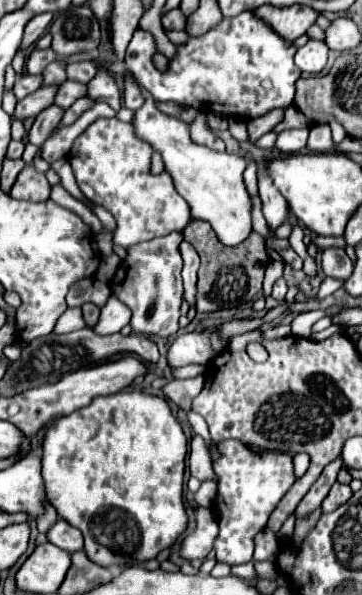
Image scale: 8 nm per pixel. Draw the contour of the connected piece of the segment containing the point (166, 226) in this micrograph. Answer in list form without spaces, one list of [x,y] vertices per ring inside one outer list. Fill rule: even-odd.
[[[96,118],[72,144],[68,162],[74,170],[74,178],[82,194],[112,212],[116,218],[114,244],[132,246],[150,238],[166,236],[174,230],[182,232],[192,214],[186,200],[176,192],[172,176],[164,170],[160,176],[150,172],[152,146],[144,144],[134,134],[134,126],[120,122],[118,118]],[[94,158],[98,158],[94,162]]]

